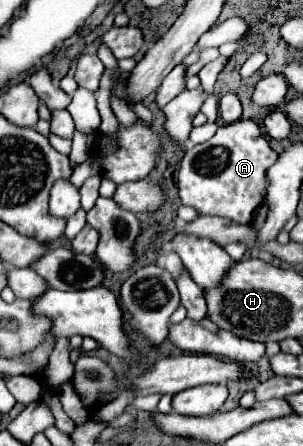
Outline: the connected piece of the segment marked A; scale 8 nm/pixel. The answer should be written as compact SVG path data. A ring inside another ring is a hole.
M237 120L217 128L215 136L185 152L177 174L179 198L185 206L193 206L199 214L223 216L237 224L249 224L251 214L263 204L265 170L275 162L275 152L261 136L253 120Z

